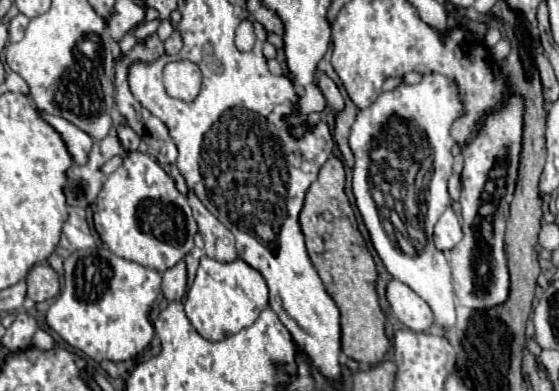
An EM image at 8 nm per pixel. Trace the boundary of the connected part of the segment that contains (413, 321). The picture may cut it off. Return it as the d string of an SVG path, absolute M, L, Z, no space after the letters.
M392 278L386 284L386 298L392 308L392 314L410 330L414 332L426 332L432 322L434 314L430 306L404 282Z

